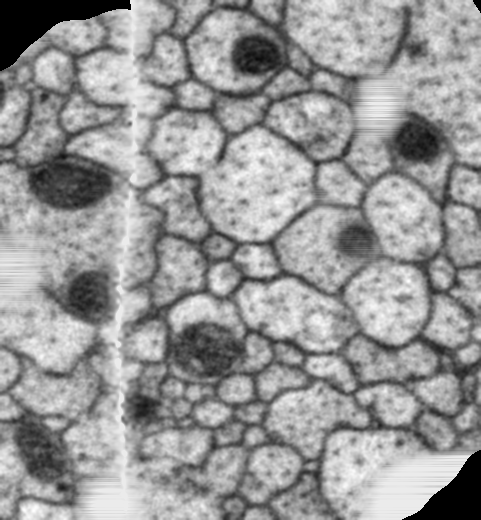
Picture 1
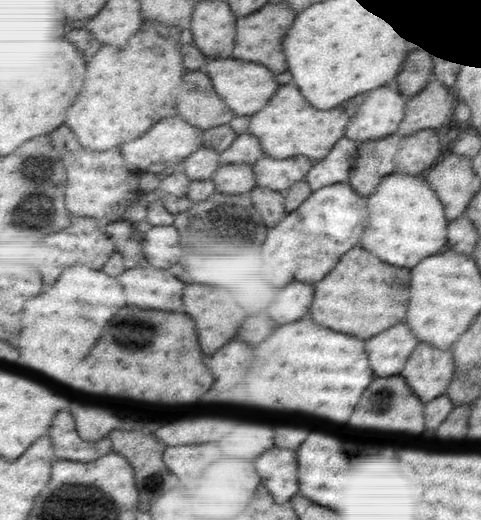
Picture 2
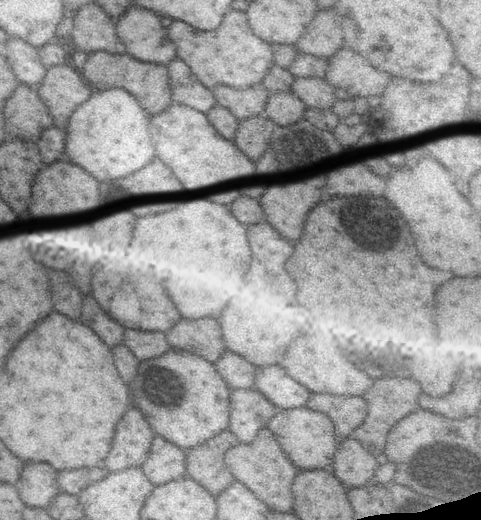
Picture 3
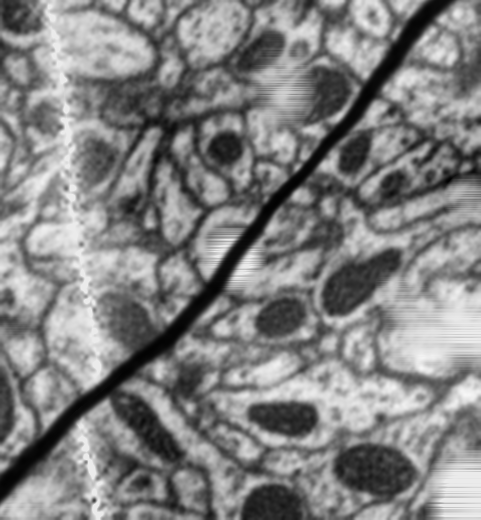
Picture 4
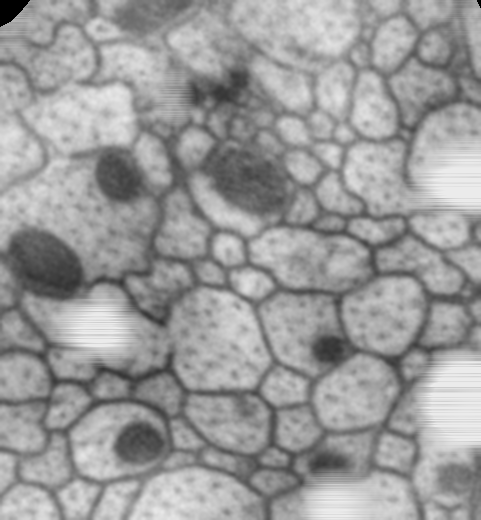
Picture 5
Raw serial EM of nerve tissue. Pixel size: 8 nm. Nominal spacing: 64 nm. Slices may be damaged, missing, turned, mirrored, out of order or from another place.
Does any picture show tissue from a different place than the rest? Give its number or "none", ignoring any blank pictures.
4

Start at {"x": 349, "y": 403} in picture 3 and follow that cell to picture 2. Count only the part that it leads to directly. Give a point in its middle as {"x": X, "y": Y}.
{"x": 187, "y": 464}

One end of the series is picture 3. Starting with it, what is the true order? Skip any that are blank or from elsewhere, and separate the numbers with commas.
3, 1, 5, 2

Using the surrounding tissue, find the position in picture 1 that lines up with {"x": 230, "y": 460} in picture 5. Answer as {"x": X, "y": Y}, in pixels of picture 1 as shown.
{"x": 334, "y": 86}

